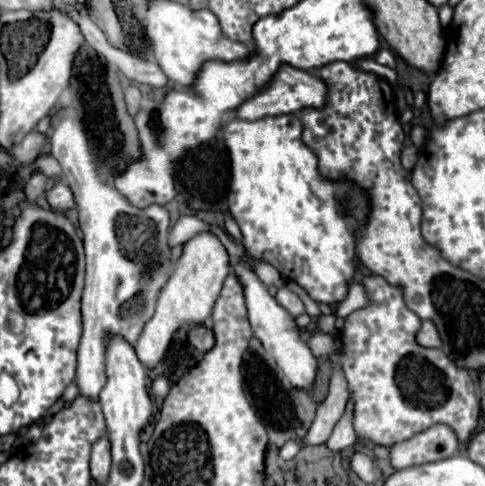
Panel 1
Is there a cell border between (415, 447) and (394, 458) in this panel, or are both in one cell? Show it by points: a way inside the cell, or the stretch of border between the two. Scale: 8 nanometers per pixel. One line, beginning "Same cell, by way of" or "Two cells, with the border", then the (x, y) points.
Same cell, by way of (404, 455)

